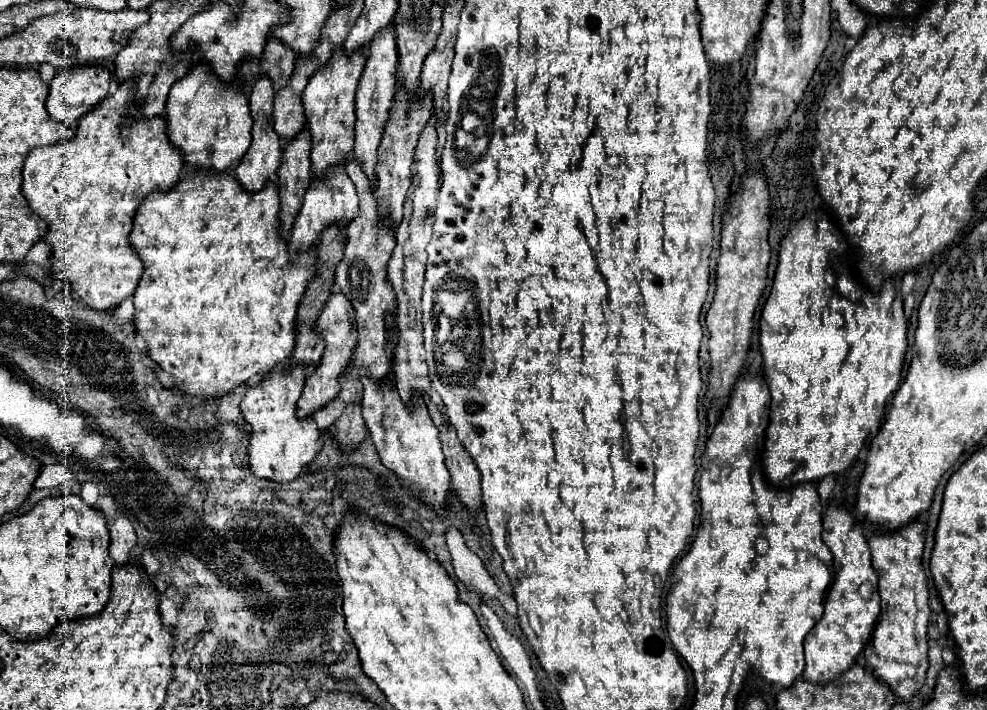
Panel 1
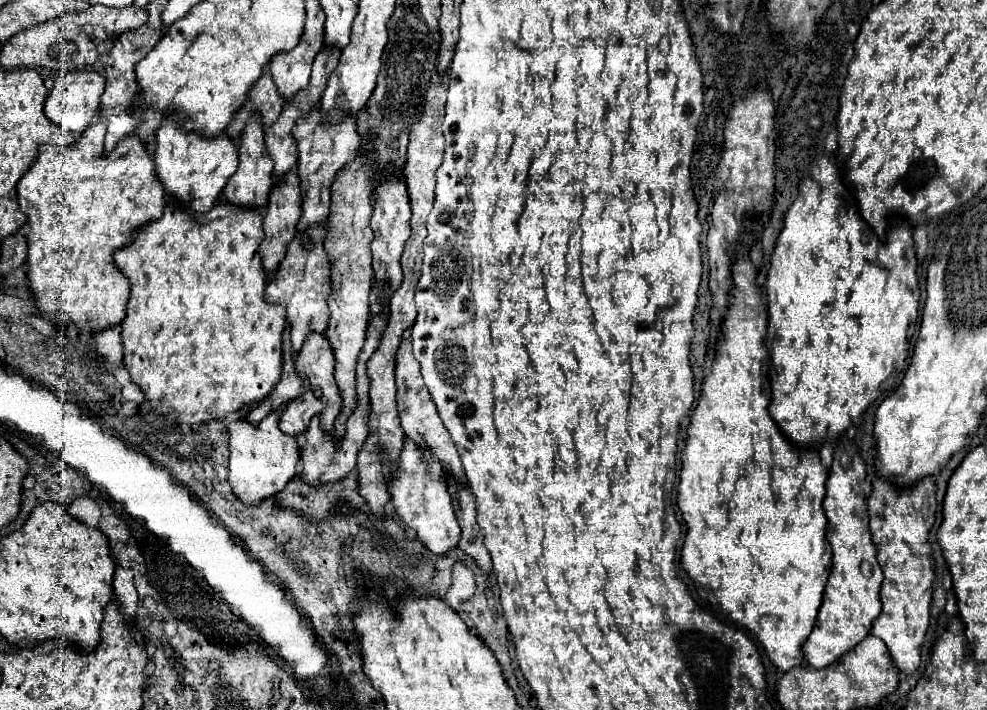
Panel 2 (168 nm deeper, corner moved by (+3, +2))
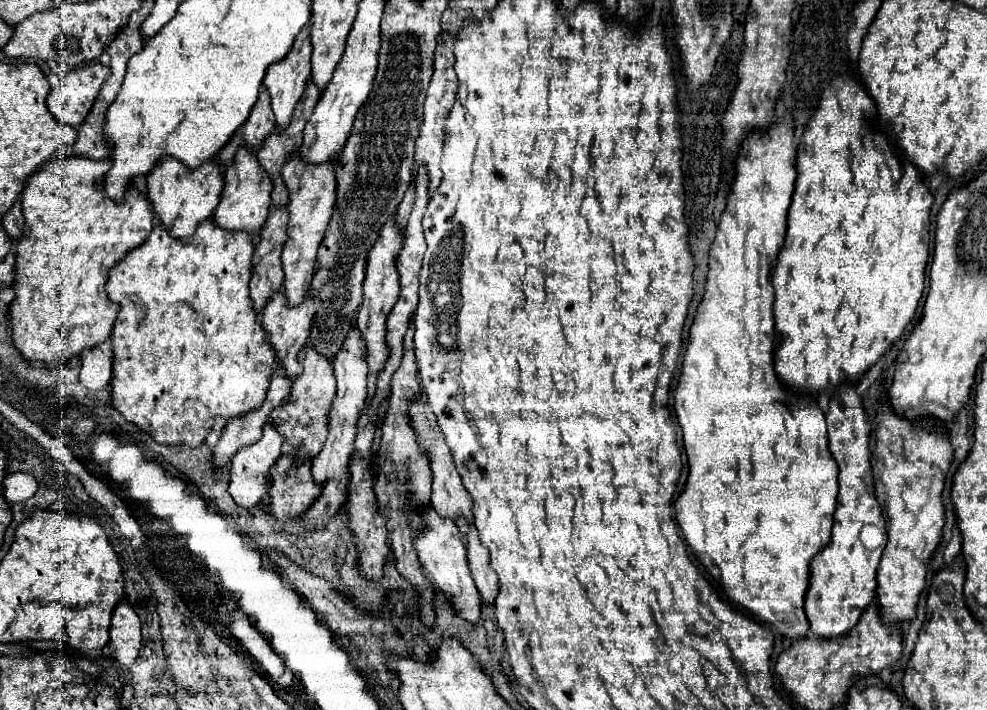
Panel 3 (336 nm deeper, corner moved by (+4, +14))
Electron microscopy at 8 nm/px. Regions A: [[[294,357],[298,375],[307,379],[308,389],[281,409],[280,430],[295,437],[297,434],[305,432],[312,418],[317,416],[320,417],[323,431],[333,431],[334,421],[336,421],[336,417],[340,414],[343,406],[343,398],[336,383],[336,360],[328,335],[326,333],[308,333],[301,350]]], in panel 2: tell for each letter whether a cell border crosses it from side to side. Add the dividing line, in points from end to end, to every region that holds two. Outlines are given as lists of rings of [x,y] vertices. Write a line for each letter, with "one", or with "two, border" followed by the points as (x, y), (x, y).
A: one

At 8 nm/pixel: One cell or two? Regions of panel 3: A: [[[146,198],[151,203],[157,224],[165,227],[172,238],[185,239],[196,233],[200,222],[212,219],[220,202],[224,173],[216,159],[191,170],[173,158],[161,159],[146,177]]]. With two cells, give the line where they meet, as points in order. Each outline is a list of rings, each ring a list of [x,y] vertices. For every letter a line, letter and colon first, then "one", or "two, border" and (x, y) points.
A: one

